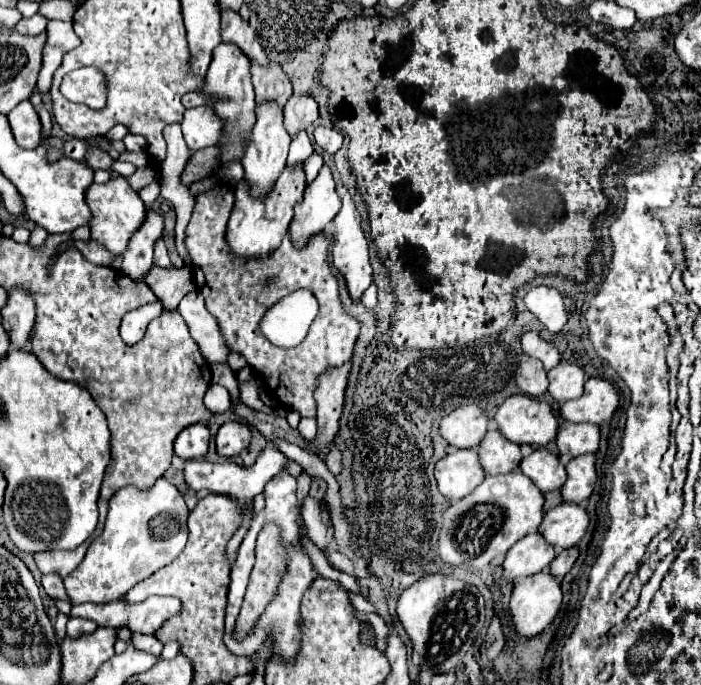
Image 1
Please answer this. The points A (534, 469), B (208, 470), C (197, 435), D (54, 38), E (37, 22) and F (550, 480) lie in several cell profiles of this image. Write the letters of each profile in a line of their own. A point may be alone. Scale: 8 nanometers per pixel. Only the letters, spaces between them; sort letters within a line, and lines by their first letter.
A F
B
C
D
E

